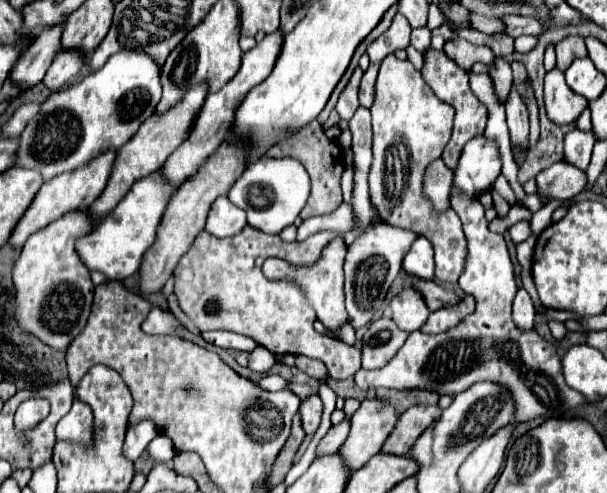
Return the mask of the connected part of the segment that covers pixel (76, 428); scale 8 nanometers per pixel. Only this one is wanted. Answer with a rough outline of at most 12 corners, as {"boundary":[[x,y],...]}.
{"boundary":[[75,400],[57,438],[91,444],[91,408]]}

